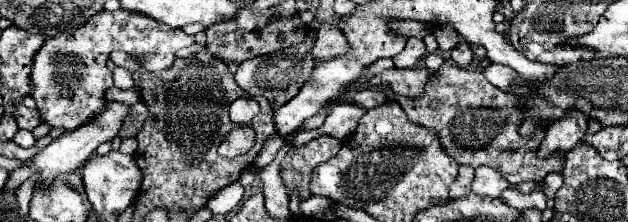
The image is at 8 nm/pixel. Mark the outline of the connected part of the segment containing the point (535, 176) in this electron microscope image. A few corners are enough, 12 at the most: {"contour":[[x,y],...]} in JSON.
{"contour":[[453,60],[423,96],[394,94],[457,164],[541,182],[545,132],[519,136],[519,98]]}

